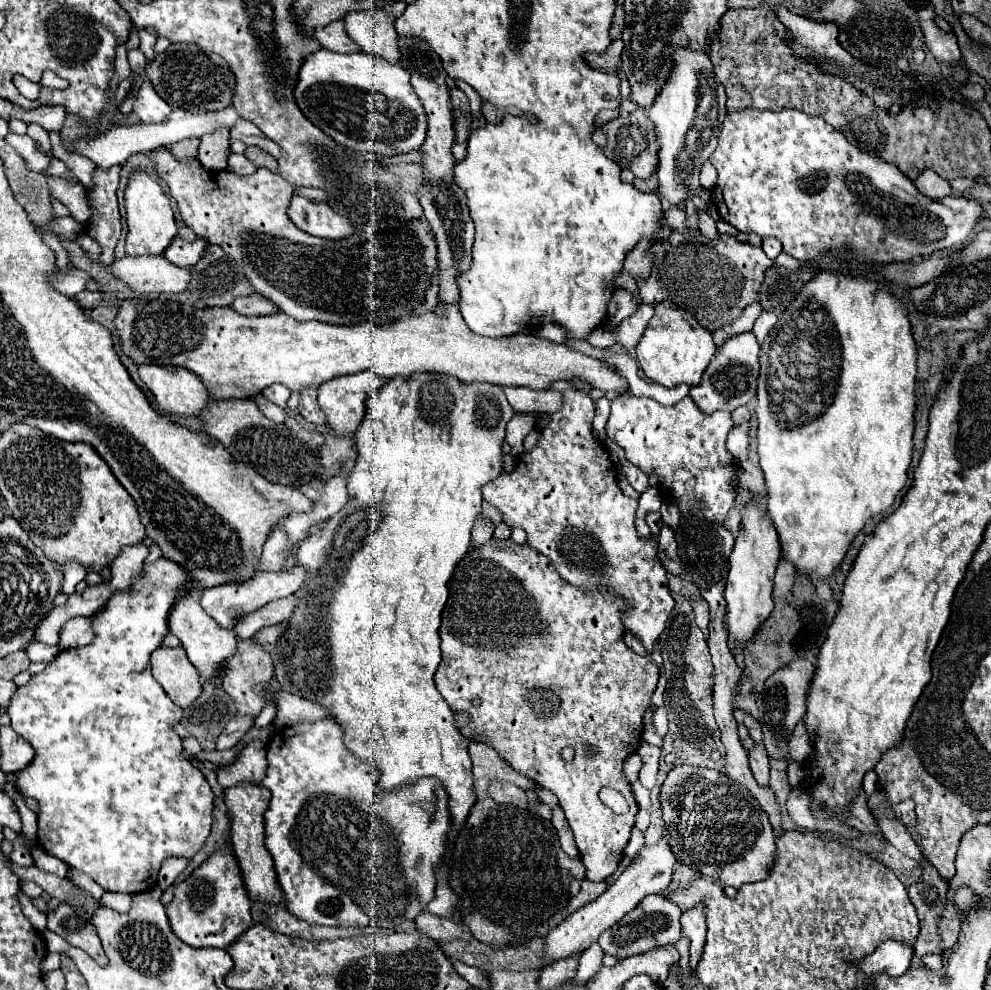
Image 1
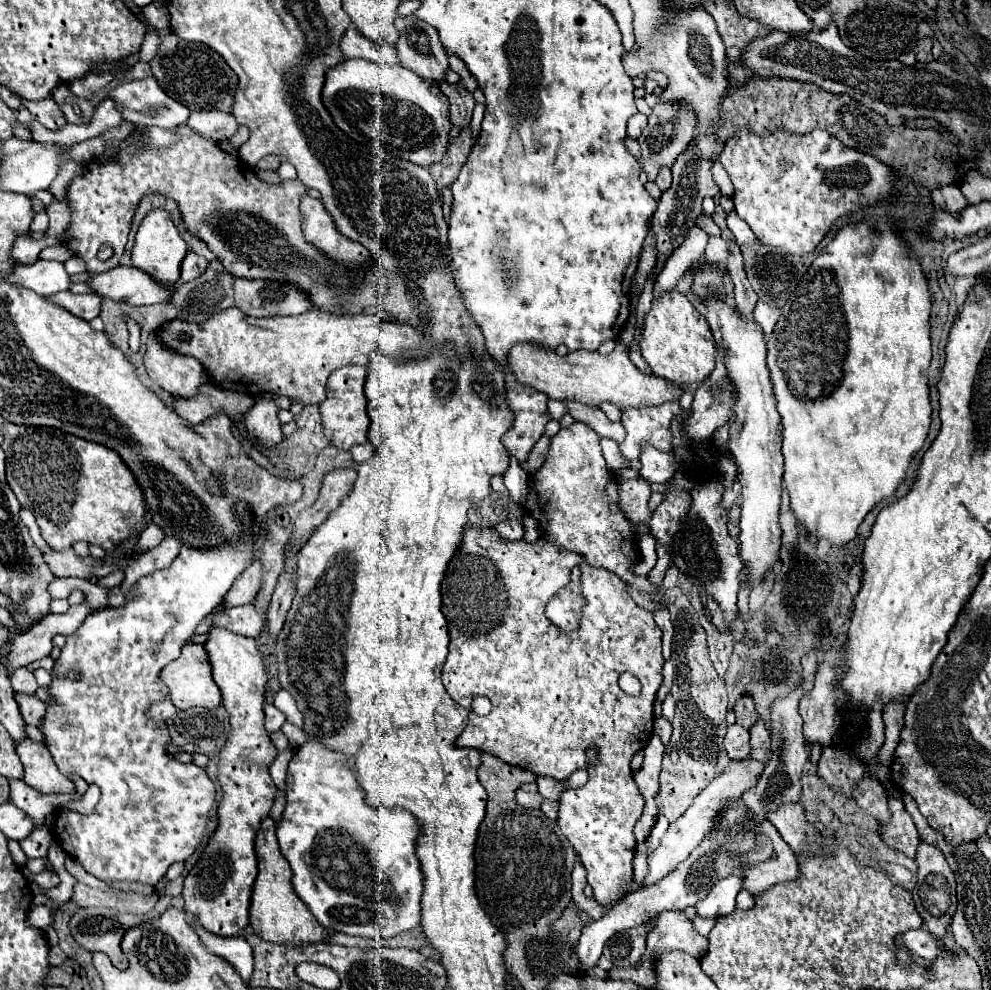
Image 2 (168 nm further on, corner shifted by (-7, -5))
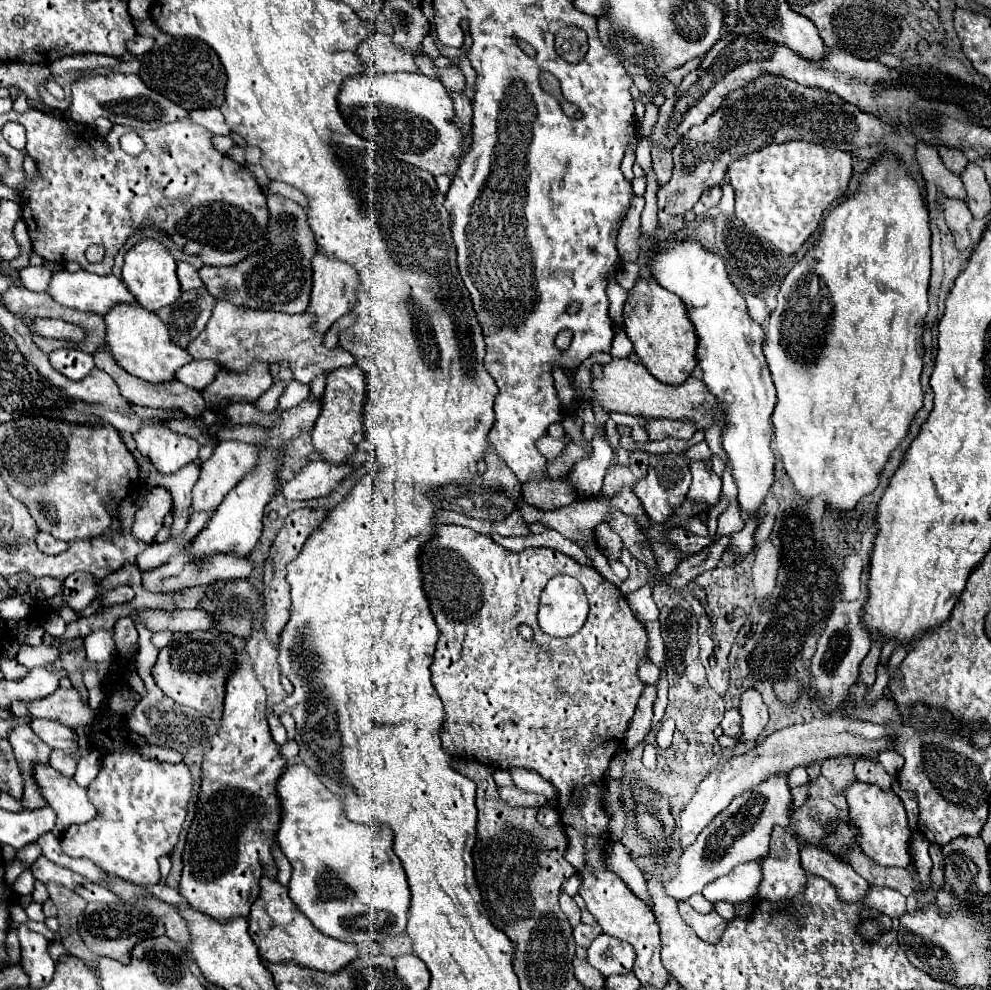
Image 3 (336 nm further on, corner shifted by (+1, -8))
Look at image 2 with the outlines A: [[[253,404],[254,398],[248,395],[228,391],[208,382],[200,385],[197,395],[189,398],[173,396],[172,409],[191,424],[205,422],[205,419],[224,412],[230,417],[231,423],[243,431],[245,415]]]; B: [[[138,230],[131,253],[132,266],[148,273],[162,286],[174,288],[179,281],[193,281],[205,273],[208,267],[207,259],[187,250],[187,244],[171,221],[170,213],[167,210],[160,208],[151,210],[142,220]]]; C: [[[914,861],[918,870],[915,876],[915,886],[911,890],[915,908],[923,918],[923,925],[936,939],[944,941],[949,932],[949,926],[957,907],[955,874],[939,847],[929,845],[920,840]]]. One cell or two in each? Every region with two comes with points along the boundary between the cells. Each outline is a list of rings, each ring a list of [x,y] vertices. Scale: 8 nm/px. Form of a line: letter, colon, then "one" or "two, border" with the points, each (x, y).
A: one
B: two, border (188, 251), (181, 261), (179, 280)
C: one

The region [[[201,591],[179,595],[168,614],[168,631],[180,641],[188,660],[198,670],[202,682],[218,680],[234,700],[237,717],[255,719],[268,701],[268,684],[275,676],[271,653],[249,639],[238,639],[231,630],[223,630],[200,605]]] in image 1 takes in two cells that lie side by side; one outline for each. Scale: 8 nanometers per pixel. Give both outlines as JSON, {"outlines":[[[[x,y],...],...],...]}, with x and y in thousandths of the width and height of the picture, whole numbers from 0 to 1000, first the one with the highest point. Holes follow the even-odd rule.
{"outlines":[[[[203,597],[185,599],[181,601],[175,614],[170,620],[170,637],[182,647],[182,653],[187,657],[190,667],[200,677],[204,689],[220,687],[219,679],[227,666],[238,660],[240,643],[236,637],[225,636],[202,611]]],[[[241,645],[238,660],[227,666],[219,679],[220,689],[224,696],[236,707],[239,724],[253,724],[257,726],[270,708],[270,691],[277,683],[276,670],[273,660],[267,659],[263,652],[256,651],[251,645]]]]}

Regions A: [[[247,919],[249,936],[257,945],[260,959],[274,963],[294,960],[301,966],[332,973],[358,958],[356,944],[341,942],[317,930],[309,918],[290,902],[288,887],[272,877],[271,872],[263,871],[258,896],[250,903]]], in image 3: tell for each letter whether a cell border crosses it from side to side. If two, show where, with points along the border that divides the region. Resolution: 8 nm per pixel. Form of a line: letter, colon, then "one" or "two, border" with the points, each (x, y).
A: one

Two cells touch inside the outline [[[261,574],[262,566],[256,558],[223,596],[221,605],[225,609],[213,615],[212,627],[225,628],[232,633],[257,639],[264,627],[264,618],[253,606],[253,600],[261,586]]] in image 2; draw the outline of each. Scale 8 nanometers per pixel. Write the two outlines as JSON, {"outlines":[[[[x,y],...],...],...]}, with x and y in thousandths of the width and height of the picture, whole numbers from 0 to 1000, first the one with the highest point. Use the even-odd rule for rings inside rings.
{"outlines":[[[[260,564],[251,570],[251,573],[237,585],[231,597],[223,607],[227,614],[255,610],[257,600],[263,592],[264,572]]],[[[255,610],[227,614],[221,620],[215,621],[214,625],[214,633],[227,634],[257,646],[266,633],[266,624]]]]}

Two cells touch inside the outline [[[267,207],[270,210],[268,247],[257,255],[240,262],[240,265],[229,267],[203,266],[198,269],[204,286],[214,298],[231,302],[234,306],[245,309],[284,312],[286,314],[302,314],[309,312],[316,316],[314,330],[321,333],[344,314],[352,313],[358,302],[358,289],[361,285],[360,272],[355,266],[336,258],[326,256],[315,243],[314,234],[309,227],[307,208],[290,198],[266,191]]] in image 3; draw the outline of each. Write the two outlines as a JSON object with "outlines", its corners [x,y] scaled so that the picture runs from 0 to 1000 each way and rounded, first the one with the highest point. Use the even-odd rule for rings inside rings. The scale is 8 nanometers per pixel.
{"outlines":[[[[268,193],[272,212],[270,249],[259,258],[231,270],[200,272],[206,289],[216,301],[247,312],[305,317],[312,310],[315,295],[314,263],[321,251],[312,229],[310,210],[293,200]]],[[[322,251],[316,256],[314,269],[315,295],[309,314],[319,319],[317,333],[328,336],[344,319],[355,316],[356,311],[360,308],[360,295],[364,288],[363,275],[350,265],[329,259]]]]}

